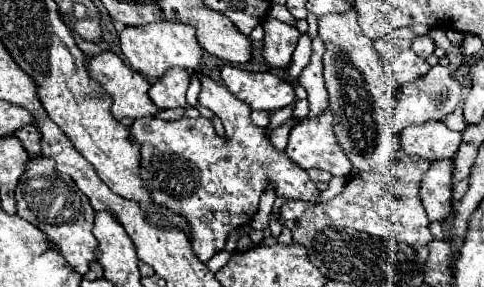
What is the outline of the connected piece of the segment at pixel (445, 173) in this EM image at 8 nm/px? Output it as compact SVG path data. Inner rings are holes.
M435 161L421 181L421 201L429 221L445 221L453 211L453 161Z

